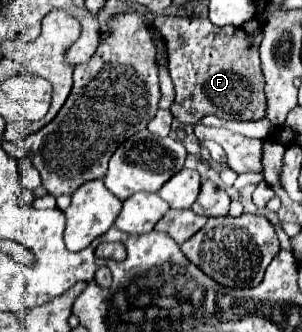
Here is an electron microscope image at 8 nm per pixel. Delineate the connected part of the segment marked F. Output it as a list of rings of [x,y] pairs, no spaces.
[[[155,16],[153,26],[161,32],[167,44],[169,58],[169,76],[175,84],[175,104],[171,106],[173,116],[183,124],[197,124],[203,116],[215,114],[219,118],[239,116],[241,120],[257,120],[267,112],[265,100],[265,78],[261,70],[261,62],[257,46],[251,46],[251,40],[241,28],[223,26],[215,28],[207,18],[173,18],[173,16]]]

